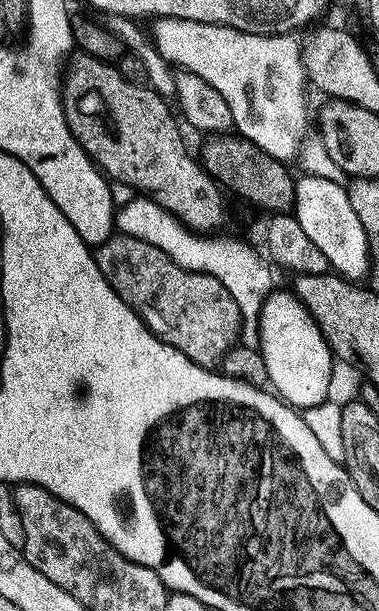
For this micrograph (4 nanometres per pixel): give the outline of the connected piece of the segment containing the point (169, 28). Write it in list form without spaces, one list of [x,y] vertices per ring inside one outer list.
[[[162,16],[152,21],[153,32],[151,39],[159,54],[177,70],[194,72],[203,78],[219,94],[223,94],[223,102],[231,110],[233,128],[246,140],[255,142],[267,154],[271,154],[276,160],[292,161],[302,148],[306,139],[308,128],[311,128],[311,116],[309,120],[309,104],[305,101],[305,61],[303,59],[303,44],[293,34],[279,36],[260,36],[259,34],[247,34],[243,30],[235,30],[231,26],[222,24],[204,24],[203,22],[191,22],[183,18],[171,18]]]

